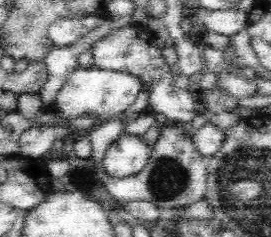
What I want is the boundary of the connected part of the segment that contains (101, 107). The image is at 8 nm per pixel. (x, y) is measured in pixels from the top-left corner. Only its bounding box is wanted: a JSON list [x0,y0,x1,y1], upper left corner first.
[46,66,142,122]

